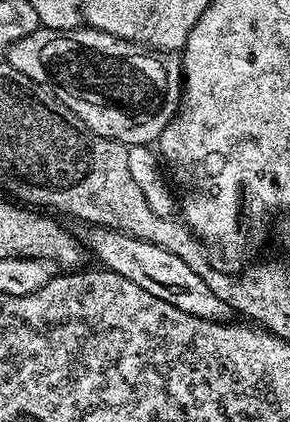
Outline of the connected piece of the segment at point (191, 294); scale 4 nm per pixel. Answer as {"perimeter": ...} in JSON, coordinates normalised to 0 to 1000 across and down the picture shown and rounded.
{"perimeter":[[[307,536],[297,547],[290,571],[314,602],[321,590],[324,607],[348,618],[338,623],[359,637],[479,673],[479,682],[521,692],[521,701],[548,701],[548,711],[576,711],[576,720],[603,720],[603,730],[631,739],[659,739],[666,749],[731,763],[793,761],[793,725],[741,701],[741,692],[714,678],[714,664],[700,664],[700,654],[686,654],[686,645],[672,645],[634,616],[617,616],[603,597],[576,597],[576,588],[548,588],[548,578],[507,578],[507,569],[438,559],[366,536]]]}

